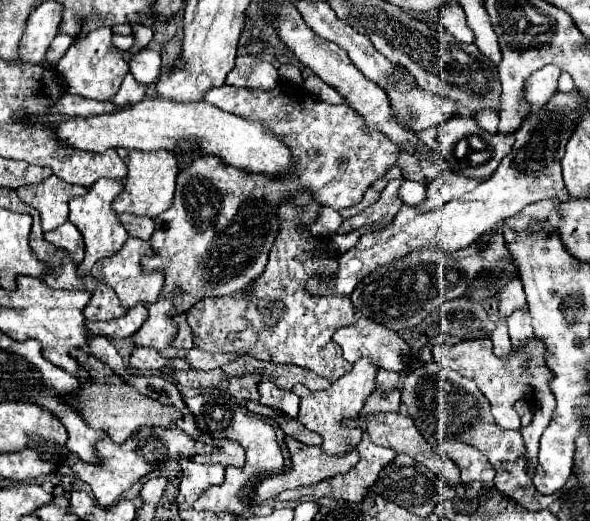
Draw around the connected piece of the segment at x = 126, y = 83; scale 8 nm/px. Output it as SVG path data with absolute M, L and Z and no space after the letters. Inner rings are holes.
M129 72L129 74L125 76L125 80L123 80L123 84L121 84L121 88L119 88L119 92L117 92L115 96L111 96L109 102L117 104L117 106L135 104L135 102L139 102L139 100L145 98L145 92L147 92L147 88L145 88L145 86L139 86L139 84L135 82L133 74Z

